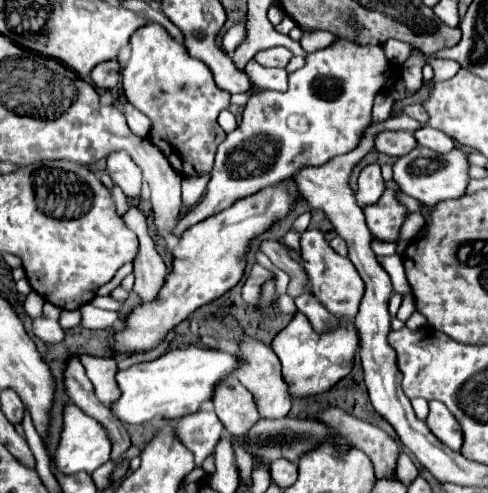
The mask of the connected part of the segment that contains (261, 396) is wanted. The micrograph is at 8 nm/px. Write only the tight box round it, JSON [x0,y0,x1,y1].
[236,336,292,418]

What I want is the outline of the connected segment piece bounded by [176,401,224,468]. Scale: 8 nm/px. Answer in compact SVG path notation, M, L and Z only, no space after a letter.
M212 401L205 402L202 410L184 416L176 422L176 434L194 452L198 468L212 454L212 450L222 438L222 432L224 426L216 416Z

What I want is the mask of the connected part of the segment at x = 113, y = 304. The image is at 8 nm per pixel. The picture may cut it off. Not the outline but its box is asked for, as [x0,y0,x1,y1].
[90,296,123,311]

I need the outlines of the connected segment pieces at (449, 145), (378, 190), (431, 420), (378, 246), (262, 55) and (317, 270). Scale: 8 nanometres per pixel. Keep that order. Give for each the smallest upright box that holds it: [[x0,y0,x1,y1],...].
[[414,124,456,152],[356,164,384,208],[426,400,462,450],[372,240,396,256],[254,46,292,68],[300,230,364,318]]

